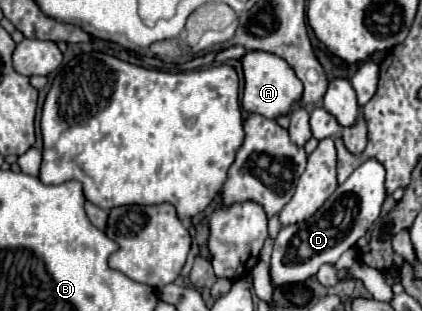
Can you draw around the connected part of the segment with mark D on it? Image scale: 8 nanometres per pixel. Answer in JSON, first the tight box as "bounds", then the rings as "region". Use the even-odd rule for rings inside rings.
{"bounds":[270,158,386,284],"region":[[[368,158],[362,162],[344,184],[338,184],[334,194],[322,204],[322,208],[306,222],[284,226],[274,242],[270,272],[272,284],[292,284],[308,280],[318,272],[322,264],[336,264],[336,260],[352,248],[362,236],[366,236],[368,228],[378,220],[382,204],[386,200],[384,186],[386,170],[376,158]]]}

